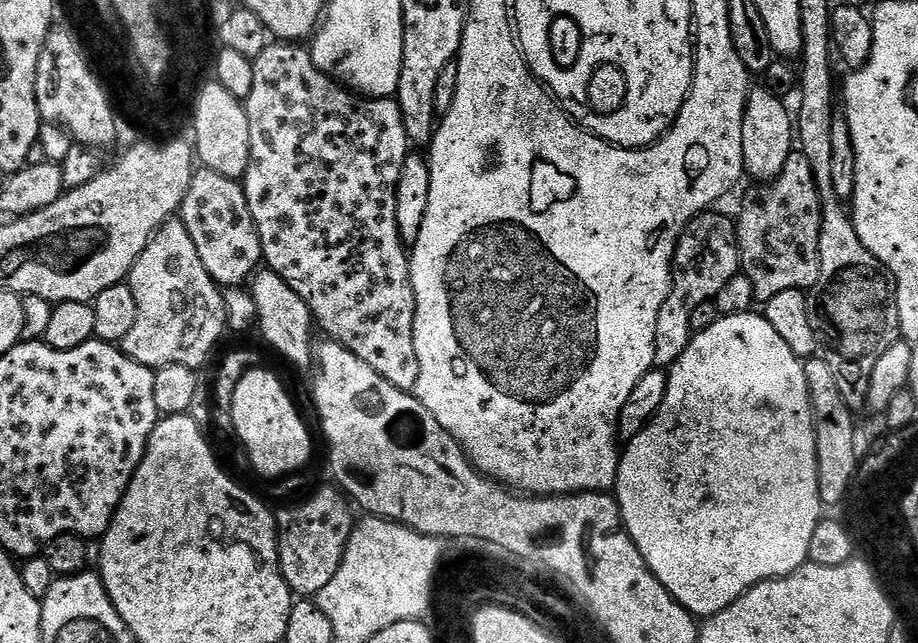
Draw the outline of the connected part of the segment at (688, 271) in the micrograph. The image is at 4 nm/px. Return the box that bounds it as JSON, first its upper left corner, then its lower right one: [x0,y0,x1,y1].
[654,210,741,370]

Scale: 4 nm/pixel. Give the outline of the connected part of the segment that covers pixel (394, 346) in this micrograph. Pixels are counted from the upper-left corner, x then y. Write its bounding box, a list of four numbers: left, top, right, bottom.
[242,42,418,393]

